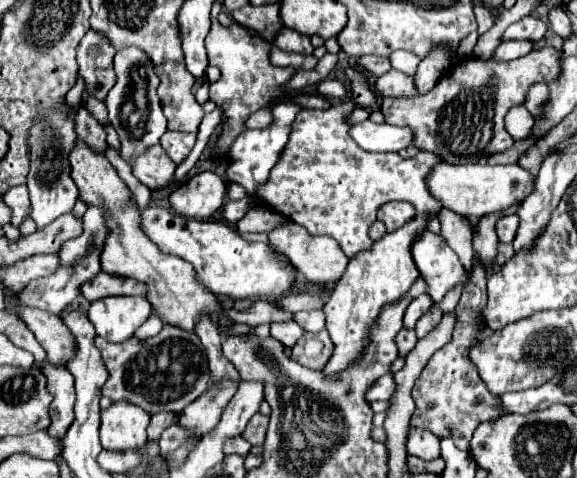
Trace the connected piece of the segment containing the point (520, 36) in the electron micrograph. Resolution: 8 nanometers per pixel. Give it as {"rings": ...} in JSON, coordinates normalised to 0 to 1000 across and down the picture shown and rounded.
{"rings":[[[908,36],[905,44],[884,52],[873,65],[870,86],[922,86],[922,90],[929,90],[929,86],[936,86],[943,77],[946,61],[950,56],[936,40],[929,40],[929,36]]]}

